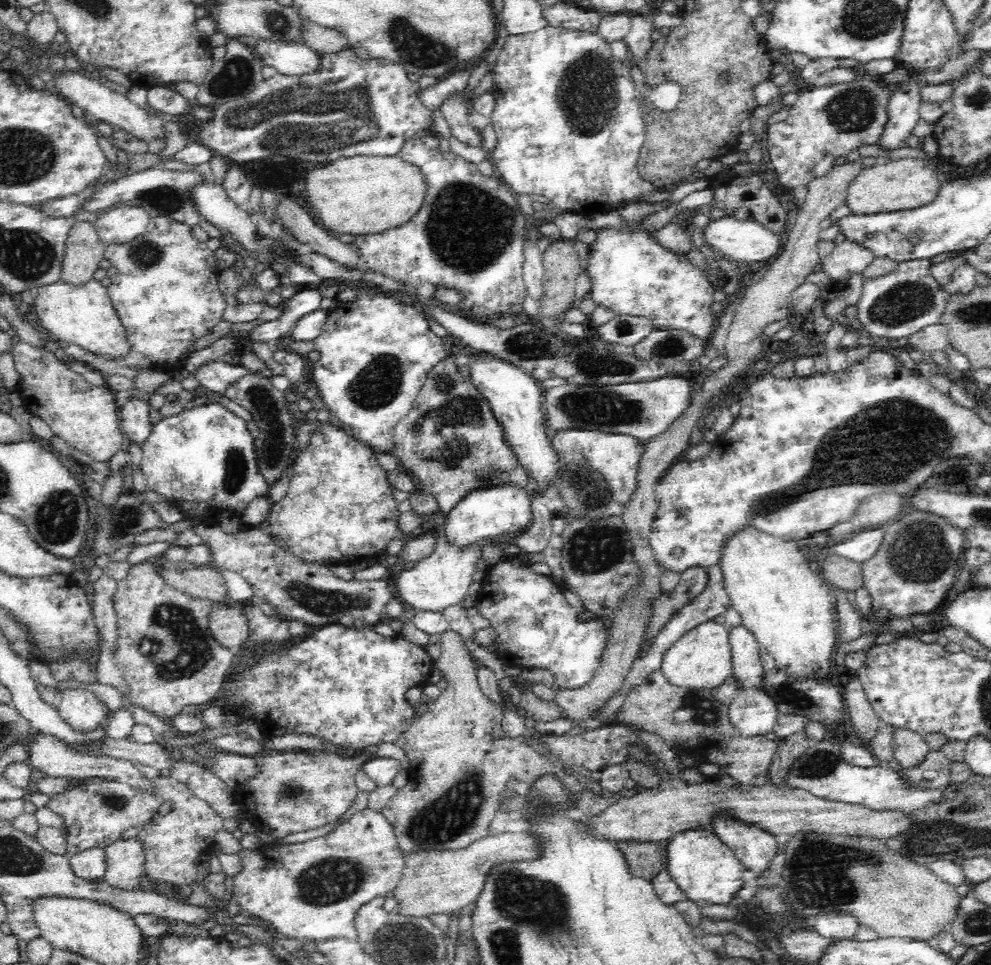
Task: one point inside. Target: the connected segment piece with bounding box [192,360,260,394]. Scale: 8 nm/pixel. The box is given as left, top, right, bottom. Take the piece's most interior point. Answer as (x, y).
(215, 375)

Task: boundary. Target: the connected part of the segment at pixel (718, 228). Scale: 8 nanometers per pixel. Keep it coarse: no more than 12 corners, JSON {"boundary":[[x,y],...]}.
{"boundary":[[756,220],[710,222],[706,244],[726,262],[770,262],[784,232]]}

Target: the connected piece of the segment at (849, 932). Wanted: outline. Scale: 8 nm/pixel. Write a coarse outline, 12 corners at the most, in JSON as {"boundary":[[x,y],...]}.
{"boundary":[[834,910],[810,928],[822,938],[854,938],[860,922]]}

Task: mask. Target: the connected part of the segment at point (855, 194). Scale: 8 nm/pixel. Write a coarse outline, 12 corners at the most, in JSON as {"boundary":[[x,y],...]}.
{"boundary":[[920,158],[880,160],[846,188],[852,216],[928,204],[942,180]]}

